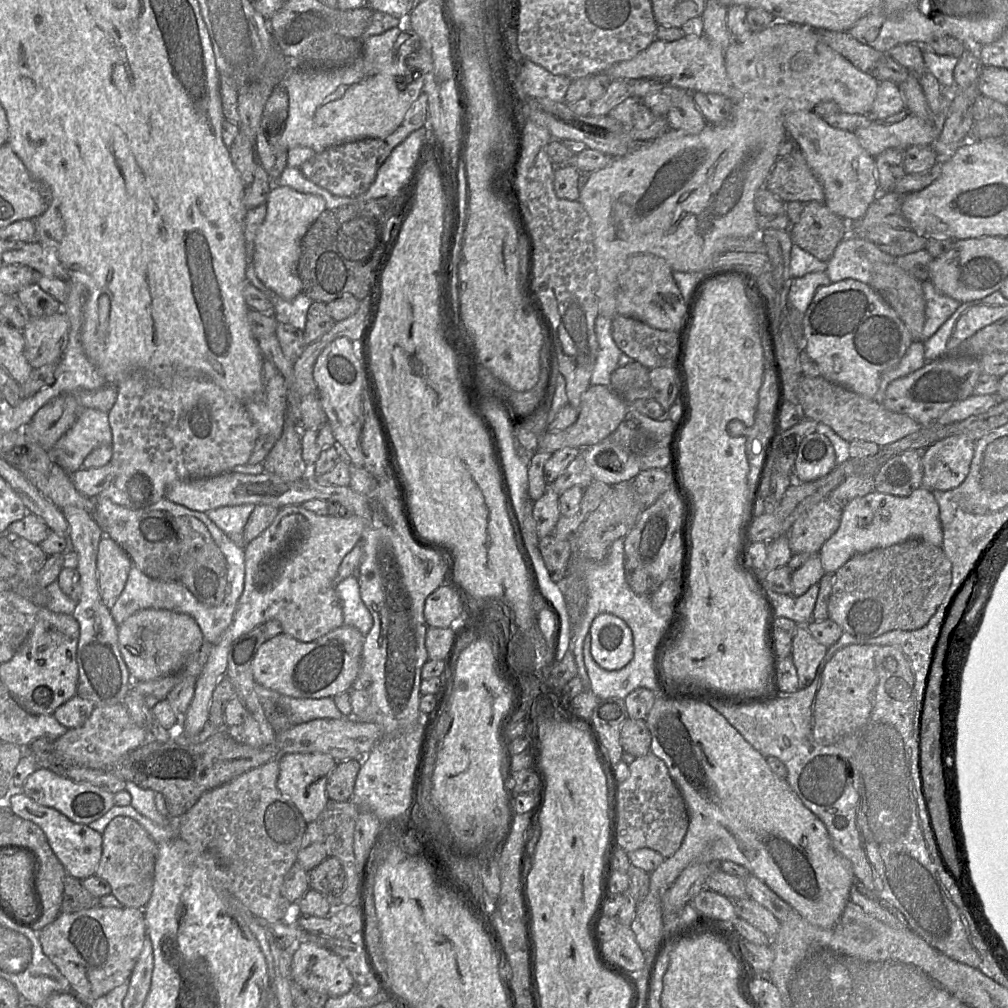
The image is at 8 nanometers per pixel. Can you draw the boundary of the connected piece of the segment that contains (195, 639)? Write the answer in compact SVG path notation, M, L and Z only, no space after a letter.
M143 609L118 626L118 644L132 680L153 680L181 670L186 661L204 644L205 638L195 619L188 614L166 609Z

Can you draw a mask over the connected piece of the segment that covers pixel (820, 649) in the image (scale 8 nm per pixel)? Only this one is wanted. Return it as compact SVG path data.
M798 625L791 656L799 678L799 689L807 688L814 681L827 650L828 647L818 642L809 632L807 625Z

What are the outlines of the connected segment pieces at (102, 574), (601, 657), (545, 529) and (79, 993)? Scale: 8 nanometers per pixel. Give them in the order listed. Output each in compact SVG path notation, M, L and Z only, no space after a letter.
M103 535L97 553L97 579L103 603L109 610L123 591L132 566L129 554L107 535Z
M601 613L592 622L591 653L605 670L620 670L634 656L633 633L627 623L611 613Z
M547 484L543 496L533 503L533 517L540 538L553 534L561 516L559 500L560 496Z
M102 907L60 913L39 933L44 954L68 980L73 994L84 1005L129 980L147 936L143 909Z

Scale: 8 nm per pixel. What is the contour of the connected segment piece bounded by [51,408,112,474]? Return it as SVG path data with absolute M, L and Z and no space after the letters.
M82 408L72 427L56 442L51 457L67 474L82 468L87 455L101 445L112 446L108 413Z

